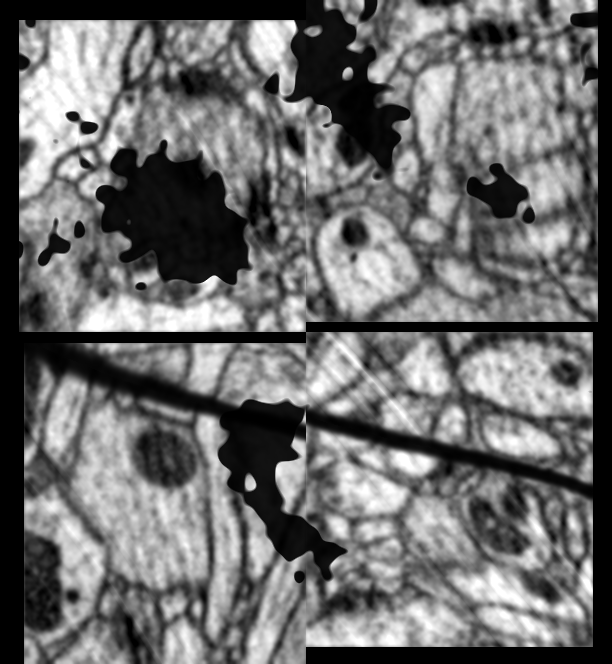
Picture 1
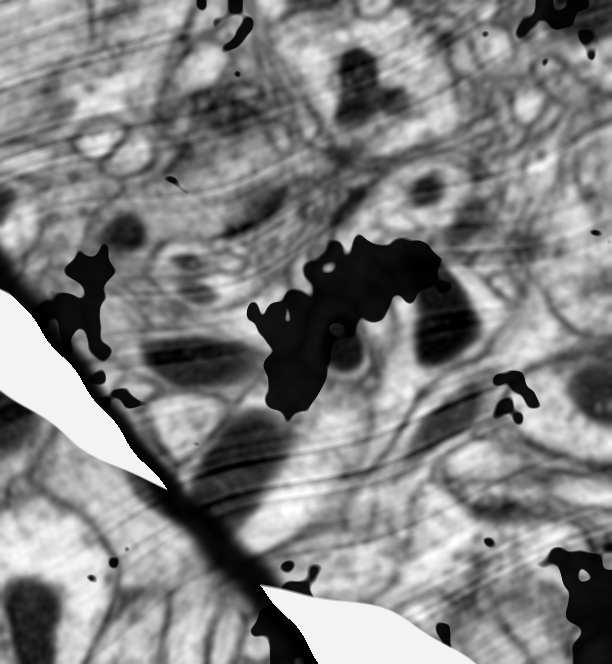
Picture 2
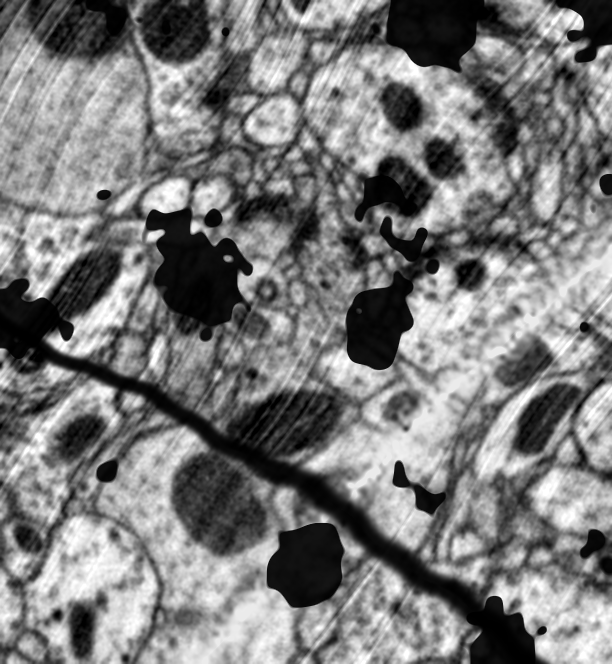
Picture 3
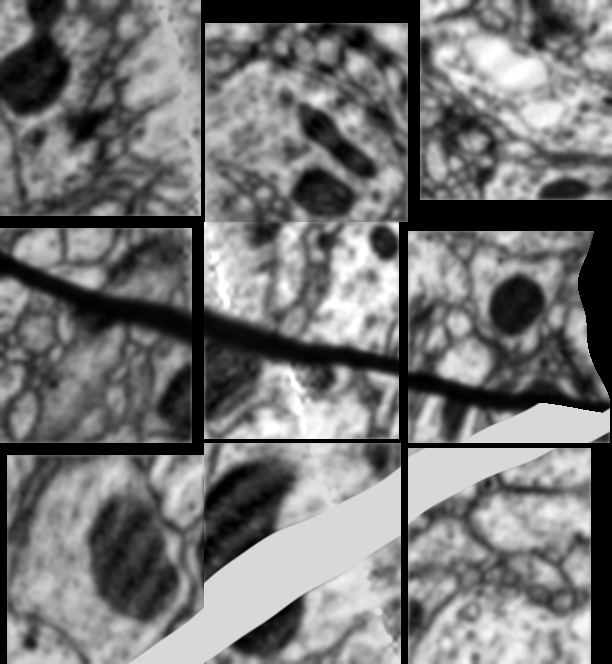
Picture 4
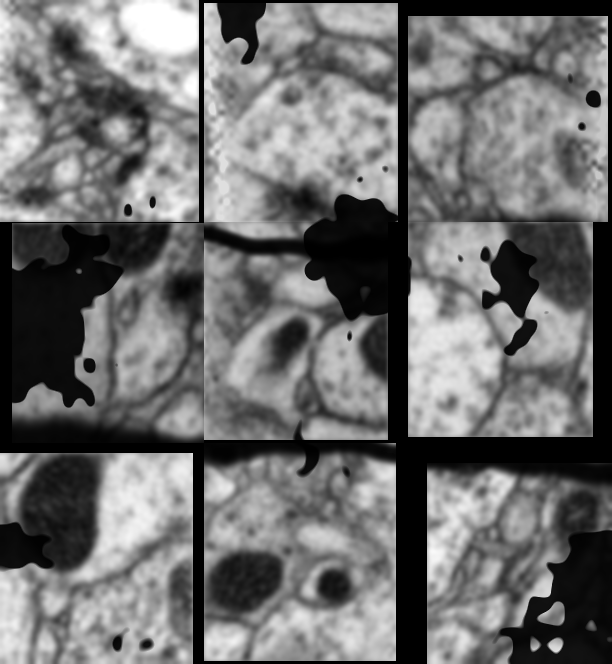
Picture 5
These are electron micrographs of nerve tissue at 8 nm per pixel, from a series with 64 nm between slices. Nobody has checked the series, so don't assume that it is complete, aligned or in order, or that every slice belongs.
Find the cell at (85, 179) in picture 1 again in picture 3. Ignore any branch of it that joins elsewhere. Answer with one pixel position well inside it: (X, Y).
(212, 195)

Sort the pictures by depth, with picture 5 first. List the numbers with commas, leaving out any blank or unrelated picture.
5, 4, 3, 2, 1

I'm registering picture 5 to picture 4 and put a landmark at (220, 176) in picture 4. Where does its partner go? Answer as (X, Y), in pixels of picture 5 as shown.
(482, 206)

